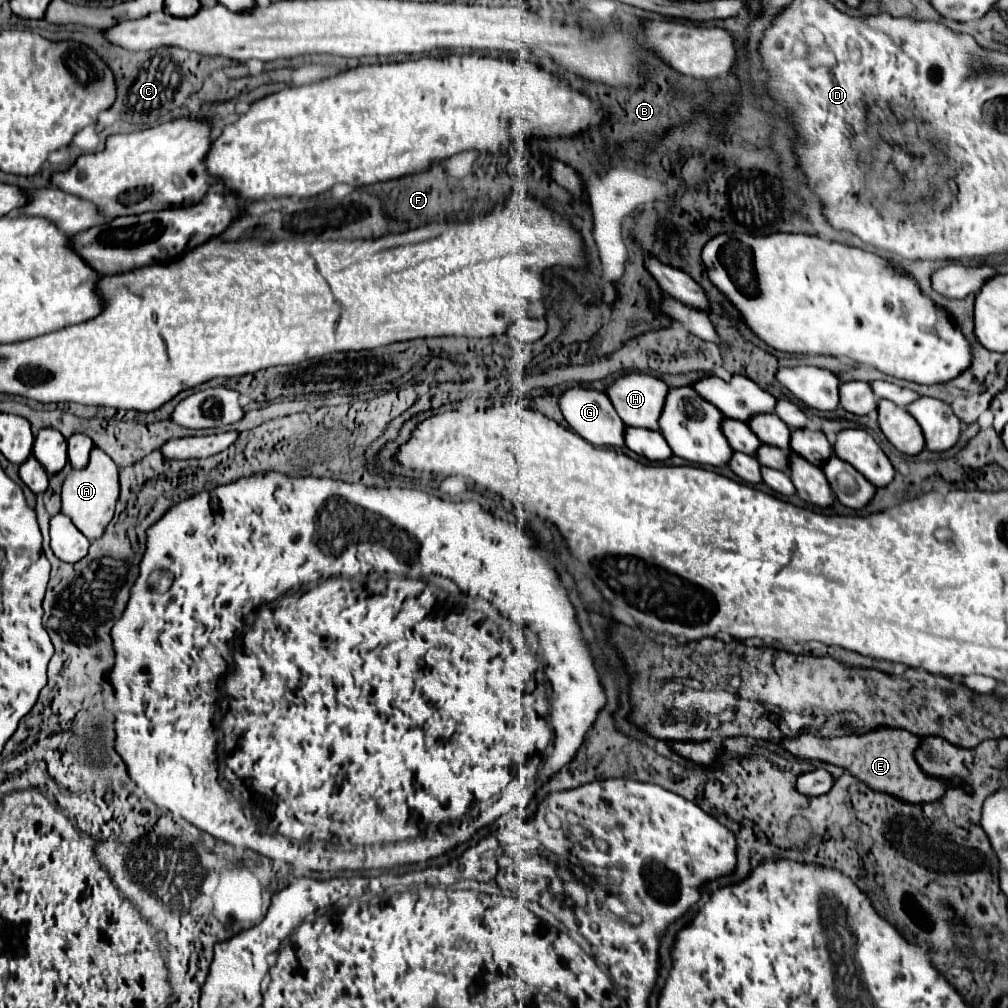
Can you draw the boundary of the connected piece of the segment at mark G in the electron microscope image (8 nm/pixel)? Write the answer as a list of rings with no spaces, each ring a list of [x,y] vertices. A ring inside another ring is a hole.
[[[569,387],[559,395],[559,409],[569,423],[571,429],[575,429],[577,435],[581,435],[591,445],[623,445],[623,421],[619,421],[619,415],[615,413],[609,397],[603,391],[597,389],[585,389],[585,387]]]

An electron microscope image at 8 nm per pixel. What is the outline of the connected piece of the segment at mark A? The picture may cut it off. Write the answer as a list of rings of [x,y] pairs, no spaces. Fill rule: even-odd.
[[[93,447],[89,465],[73,471],[63,481],[61,513],[69,515],[71,521],[79,527],[79,531],[87,539],[99,539],[115,515],[117,499],[119,499],[119,467],[115,465],[115,461],[105,451],[101,451],[99,447]]]

